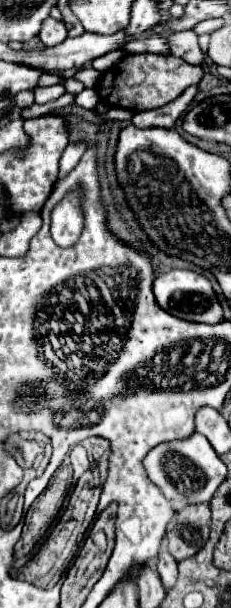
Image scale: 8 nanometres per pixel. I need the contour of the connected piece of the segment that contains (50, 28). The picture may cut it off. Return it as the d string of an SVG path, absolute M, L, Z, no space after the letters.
M48 18L38 34L38 38L44 42L44 46L56 46L60 44L62 40L66 40L68 32L66 32L66 26L54 18Z

